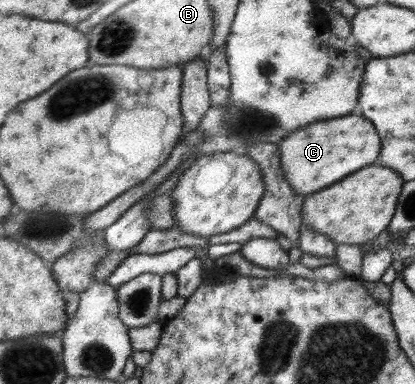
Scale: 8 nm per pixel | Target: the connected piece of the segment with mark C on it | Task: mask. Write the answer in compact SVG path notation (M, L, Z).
M340 116L306 124L304 128L300 128L300 132L292 132L288 140L280 140L278 154L284 180L303 198L343 179L350 172L356 172L358 168L375 162L374 158L379 153L378 142L380 138L375 128L363 116Z

